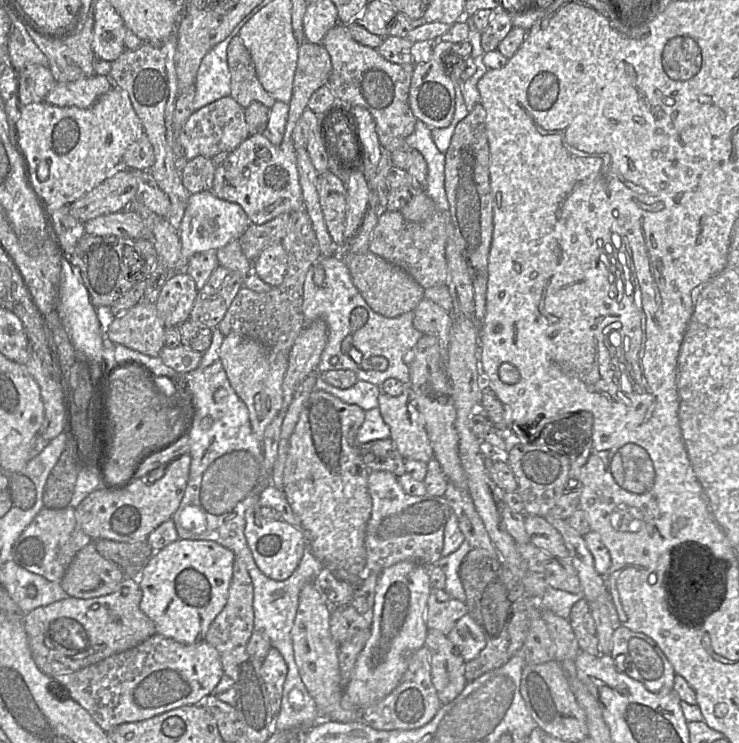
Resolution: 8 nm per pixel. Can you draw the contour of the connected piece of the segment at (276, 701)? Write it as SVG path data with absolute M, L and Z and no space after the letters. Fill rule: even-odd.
M271 648L262 660L261 676L264 680L272 715L275 721L280 712L283 695L283 686L288 668L280 652Z

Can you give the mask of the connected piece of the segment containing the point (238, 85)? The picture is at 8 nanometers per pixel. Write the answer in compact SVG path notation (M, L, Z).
M239 36L234 37L227 48L227 62L230 71L230 95L242 108L252 102L259 102L271 108L276 100L259 82L256 70L247 48Z

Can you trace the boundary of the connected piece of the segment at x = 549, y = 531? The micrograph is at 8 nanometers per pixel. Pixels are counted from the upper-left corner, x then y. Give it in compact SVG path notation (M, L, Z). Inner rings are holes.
M526 515L524 523L532 545L555 557L569 559L561 534L545 518Z

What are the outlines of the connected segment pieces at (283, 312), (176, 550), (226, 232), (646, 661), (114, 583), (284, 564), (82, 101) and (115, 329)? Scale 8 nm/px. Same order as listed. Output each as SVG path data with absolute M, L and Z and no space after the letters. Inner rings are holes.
M304 208L290 213L288 229L281 243L287 255L287 270L283 282L267 292L256 292L242 286L218 328L224 336L241 335L272 351L289 355L296 338L306 328L302 311L305 276L321 257L312 222Z
M180 539L154 552L140 571L140 609L155 624L157 634L192 645L205 639L207 630L226 604L232 579L234 553L210 540Z
M212 191L190 194L184 216L179 227L181 254L178 270L185 270L189 259L196 253L218 250L235 239L239 239L252 222L242 207L217 197Z
M616 625L612 635L610 656L618 661L618 671L641 682L654 694L666 694L673 690L675 671L657 643L643 633L634 632L624 626Z
M91 542L75 555L60 585L70 597L90 599L115 592L125 578L124 571L115 562L104 558L97 551L95 542Z
M253 502L245 513L244 535L251 550L253 559L259 570L268 578L275 581L287 579L298 566L305 549L307 540L303 531L283 520L267 520L261 516L259 502Z
M94 74L73 82L56 82L44 102L58 106L86 109L114 86L109 76Z
M140 301L115 317L107 336L115 344L157 357L165 346L164 333L165 326L158 316L156 304Z

